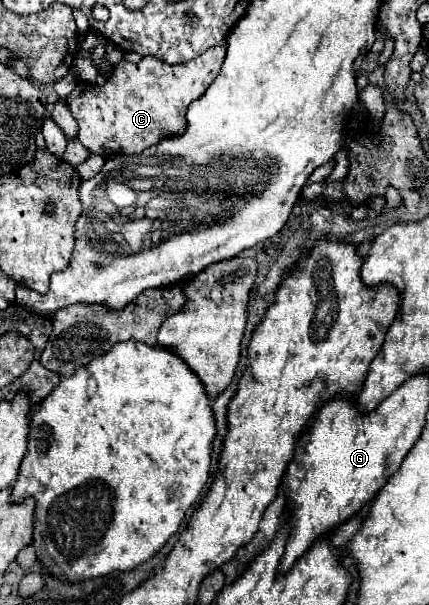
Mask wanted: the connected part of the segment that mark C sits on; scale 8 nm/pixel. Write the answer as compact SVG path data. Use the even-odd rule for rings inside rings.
M218 45L182 65L166 65L156 57L142 57L136 65L122 59L106 85L78 83L66 99L80 127L78 139L90 153L104 153L110 157L116 153L142 153L146 147L156 145L166 137L182 135L188 125L188 105L200 99L208 85L218 77L224 57L226 47Z

